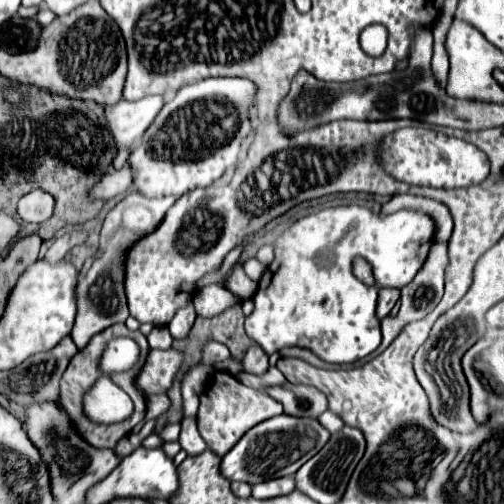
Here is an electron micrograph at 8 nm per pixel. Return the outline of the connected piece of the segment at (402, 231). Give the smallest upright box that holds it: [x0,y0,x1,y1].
[245,205,435,363]

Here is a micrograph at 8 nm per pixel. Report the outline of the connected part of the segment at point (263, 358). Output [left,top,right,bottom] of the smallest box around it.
[243,345,269,375]

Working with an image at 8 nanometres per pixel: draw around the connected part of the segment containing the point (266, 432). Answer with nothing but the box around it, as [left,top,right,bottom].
[221,415,329,485]

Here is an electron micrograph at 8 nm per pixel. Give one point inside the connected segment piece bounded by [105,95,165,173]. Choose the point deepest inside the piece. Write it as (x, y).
(128, 120)

